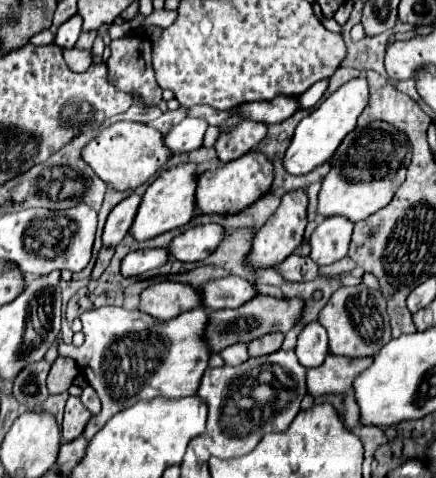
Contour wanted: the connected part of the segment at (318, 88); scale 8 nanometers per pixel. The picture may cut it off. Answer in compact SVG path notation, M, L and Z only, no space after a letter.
M321 80L319 84L313 84L307 92L303 92L303 94L297 98L299 110L311 110L311 108L315 108L317 102L321 100L323 92L327 90L327 84L329 84L329 80Z

